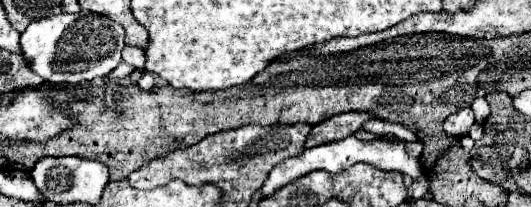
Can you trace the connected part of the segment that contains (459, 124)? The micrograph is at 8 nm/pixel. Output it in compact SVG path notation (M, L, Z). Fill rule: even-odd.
M466 107L466 109L452 113L444 121L444 133L450 137L464 137L472 125L474 125L474 113L470 107Z

